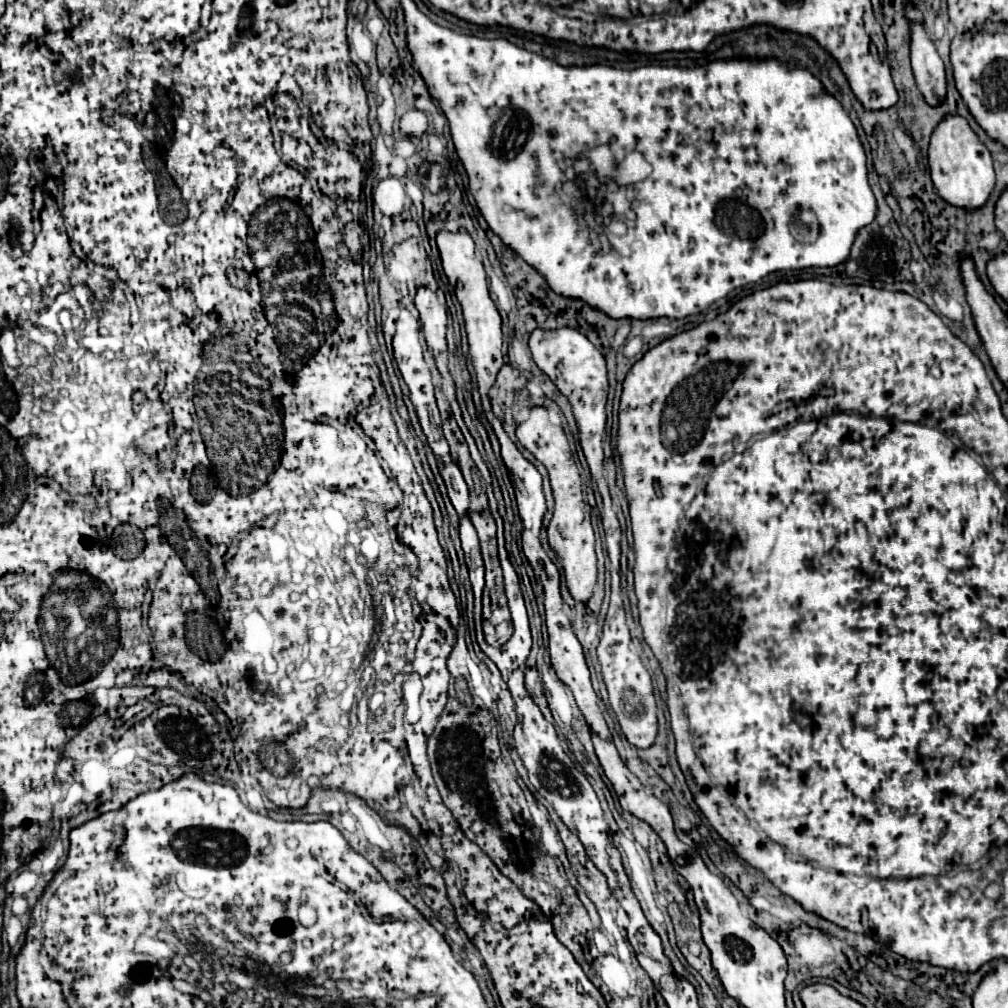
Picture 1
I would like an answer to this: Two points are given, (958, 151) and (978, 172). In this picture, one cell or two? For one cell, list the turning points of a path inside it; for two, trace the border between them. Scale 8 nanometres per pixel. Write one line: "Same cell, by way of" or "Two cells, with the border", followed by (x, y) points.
Same cell, by way of (979, 169)

